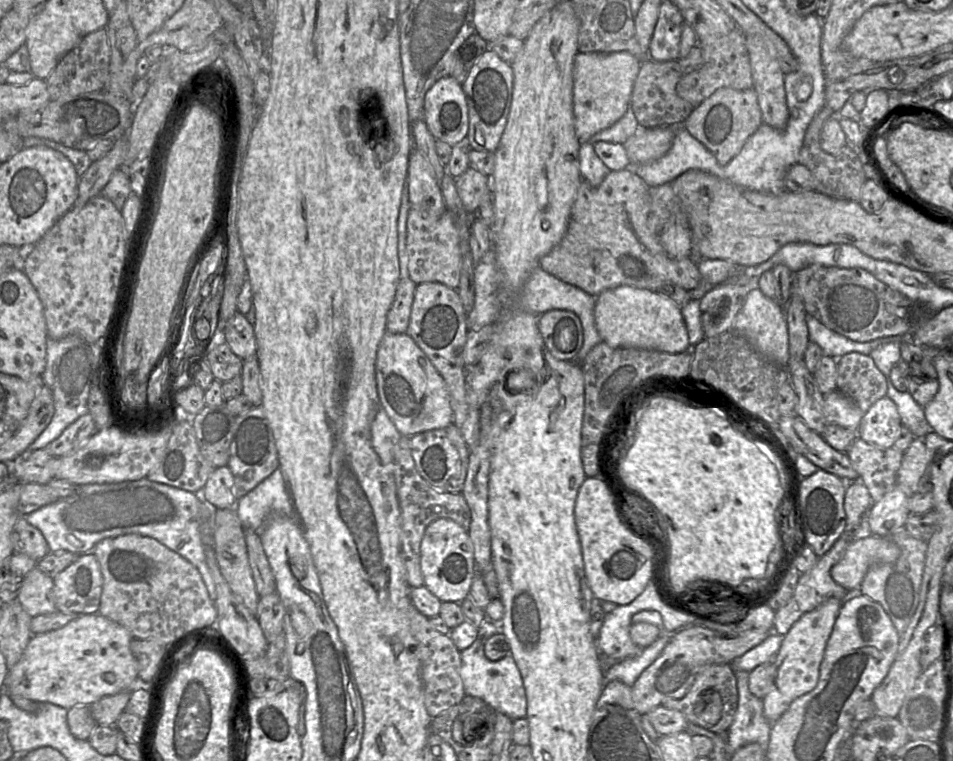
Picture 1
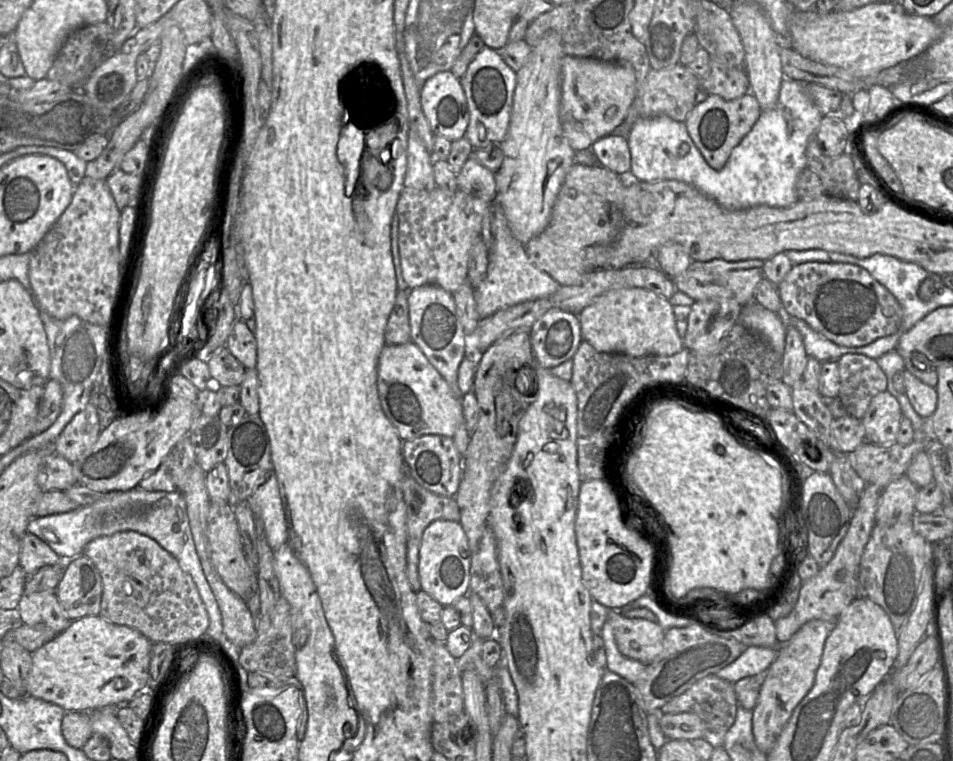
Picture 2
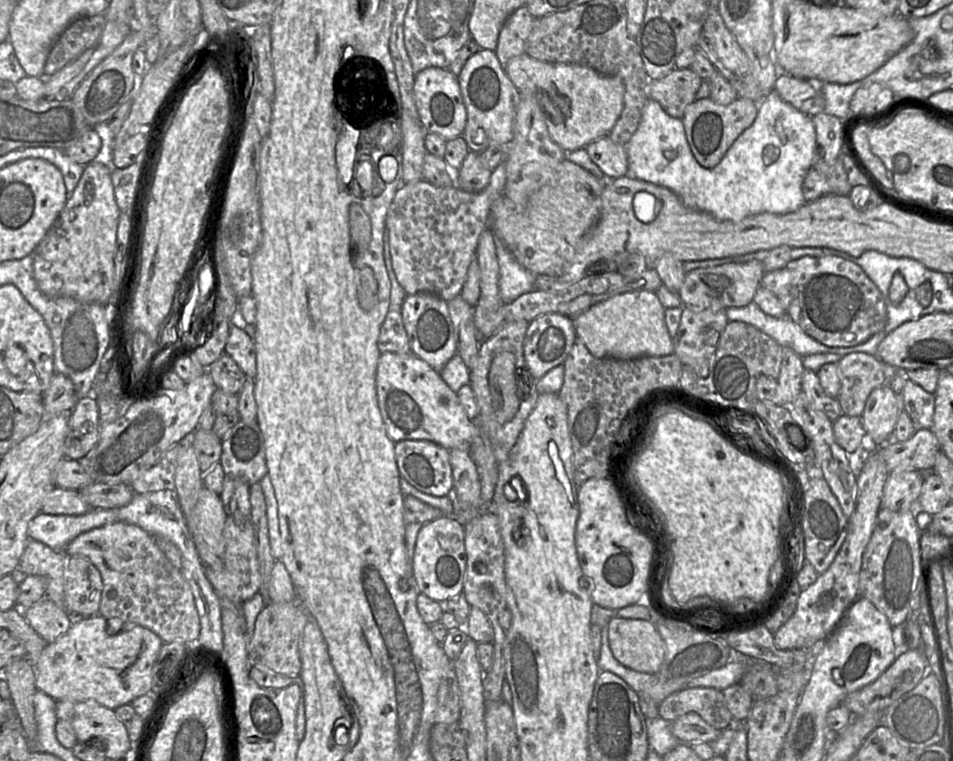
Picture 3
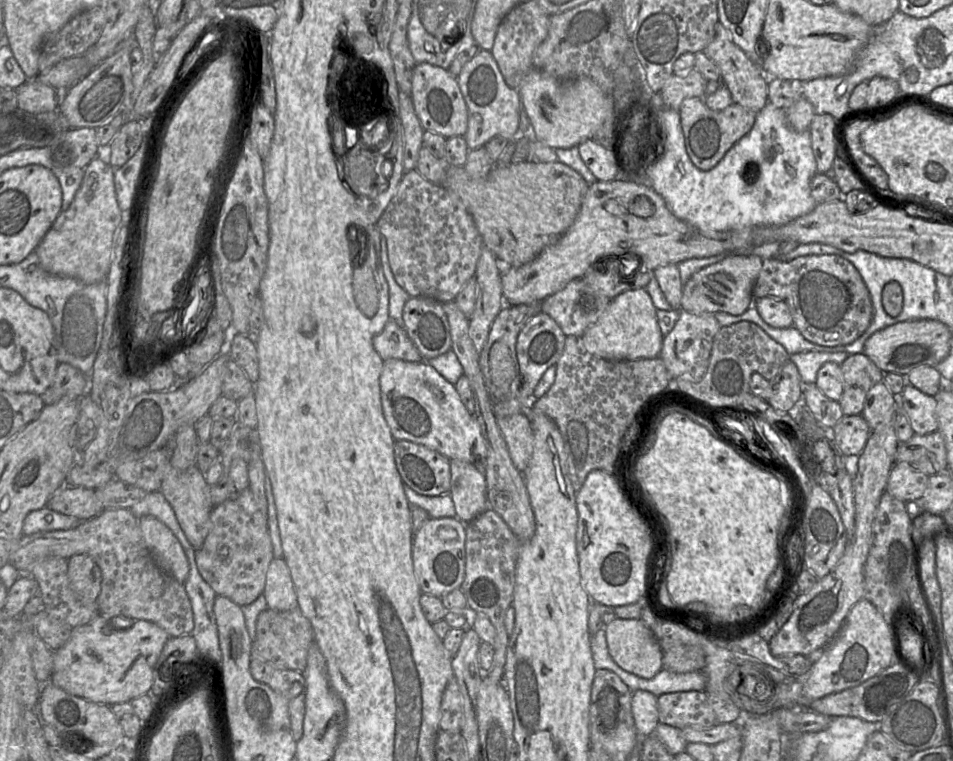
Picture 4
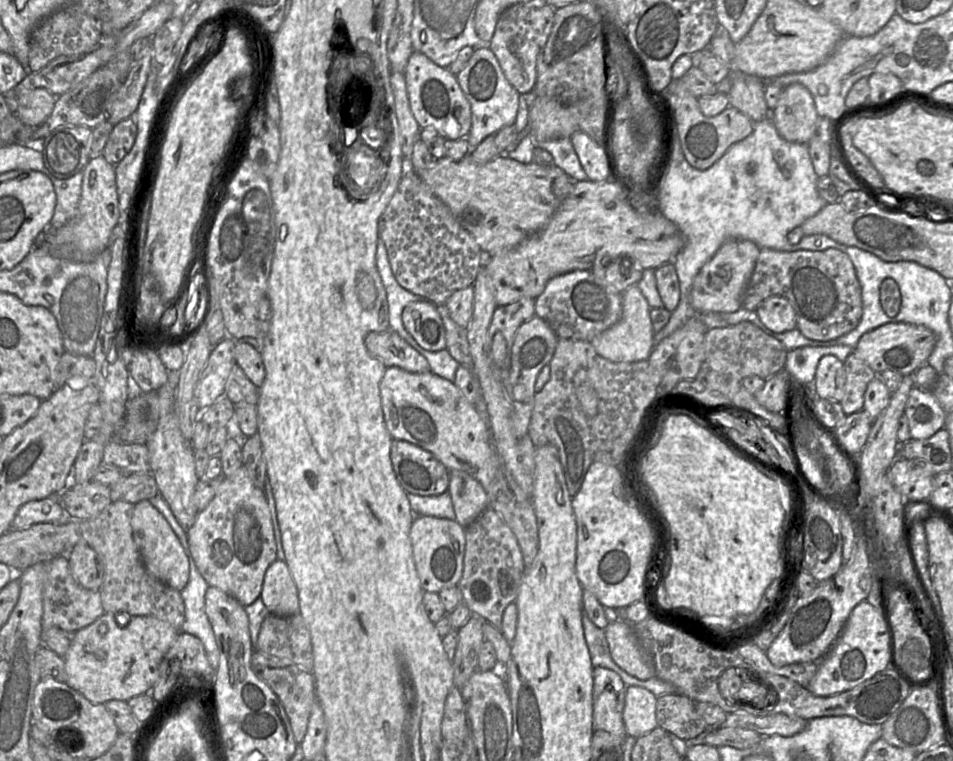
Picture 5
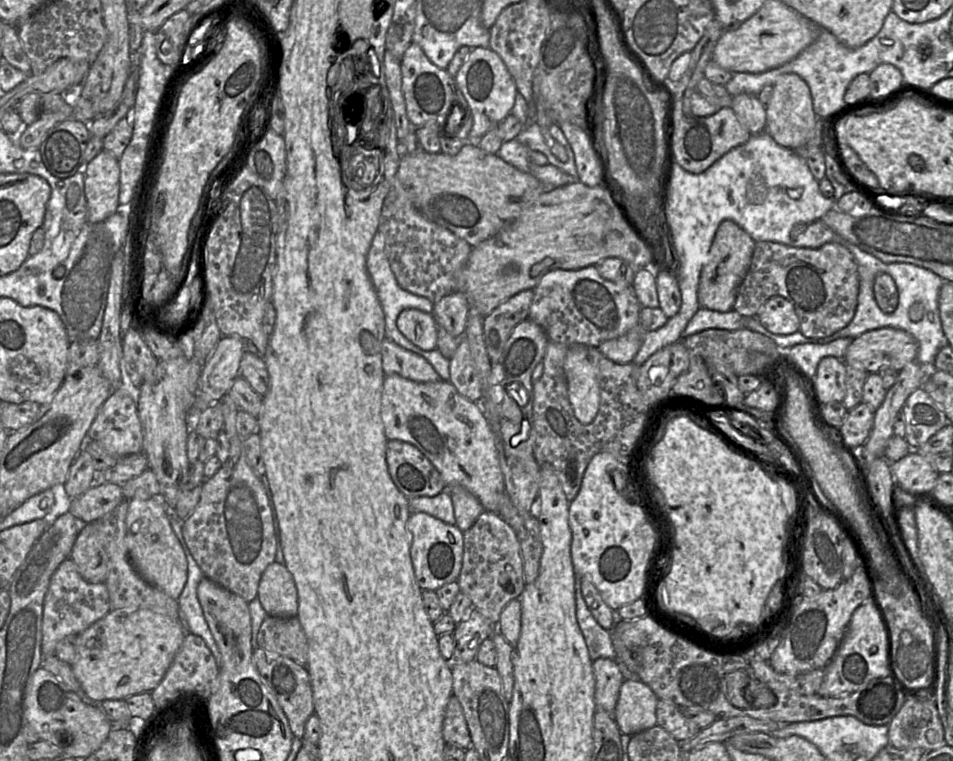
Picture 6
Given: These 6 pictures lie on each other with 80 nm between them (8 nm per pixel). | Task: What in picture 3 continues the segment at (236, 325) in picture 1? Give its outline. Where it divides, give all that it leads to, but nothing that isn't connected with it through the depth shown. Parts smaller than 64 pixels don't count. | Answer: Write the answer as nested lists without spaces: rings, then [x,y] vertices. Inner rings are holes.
[[[230,325],[230,333],[225,346],[228,354],[251,379],[256,377],[256,349],[254,340],[236,325]]]

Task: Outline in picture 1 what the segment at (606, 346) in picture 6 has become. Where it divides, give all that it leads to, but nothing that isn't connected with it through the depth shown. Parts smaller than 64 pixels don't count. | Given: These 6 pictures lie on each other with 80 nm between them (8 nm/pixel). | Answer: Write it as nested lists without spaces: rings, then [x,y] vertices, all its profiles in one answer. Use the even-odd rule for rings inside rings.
[[[623,285],[596,297],[594,319],[602,339],[612,348],[637,348],[678,354],[689,346],[681,307],[656,291]]]

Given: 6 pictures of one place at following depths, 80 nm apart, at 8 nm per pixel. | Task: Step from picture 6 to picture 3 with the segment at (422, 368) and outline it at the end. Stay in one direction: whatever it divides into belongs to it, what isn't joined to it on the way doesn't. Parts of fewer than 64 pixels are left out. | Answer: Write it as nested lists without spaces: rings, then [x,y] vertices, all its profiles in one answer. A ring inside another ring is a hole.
[[[402,309],[401,311],[388,311],[380,330],[377,345],[381,354],[385,352],[398,354],[412,353],[403,323]]]

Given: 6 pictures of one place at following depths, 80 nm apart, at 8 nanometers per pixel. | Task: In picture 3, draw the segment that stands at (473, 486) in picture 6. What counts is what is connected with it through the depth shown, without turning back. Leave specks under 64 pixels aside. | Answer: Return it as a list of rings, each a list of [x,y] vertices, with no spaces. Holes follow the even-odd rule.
[[[382,353],[376,389],[382,419],[388,436],[395,443],[428,440],[451,450],[463,444],[471,445],[478,436],[478,423],[467,417],[457,394],[434,368],[413,353]]]

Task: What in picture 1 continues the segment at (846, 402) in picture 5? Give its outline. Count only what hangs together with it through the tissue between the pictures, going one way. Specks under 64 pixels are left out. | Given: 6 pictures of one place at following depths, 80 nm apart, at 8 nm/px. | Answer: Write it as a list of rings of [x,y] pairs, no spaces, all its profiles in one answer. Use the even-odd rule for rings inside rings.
[[[850,352],[837,359],[837,390],[864,413],[887,395],[887,382],[870,355]]]

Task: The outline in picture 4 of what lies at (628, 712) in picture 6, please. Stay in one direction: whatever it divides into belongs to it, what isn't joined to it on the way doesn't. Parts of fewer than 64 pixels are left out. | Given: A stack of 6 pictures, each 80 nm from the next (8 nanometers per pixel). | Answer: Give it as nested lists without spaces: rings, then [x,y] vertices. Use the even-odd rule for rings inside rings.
[[[637,690],[632,693],[631,709],[640,738],[654,733],[658,723],[658,697],[651,692]]]

